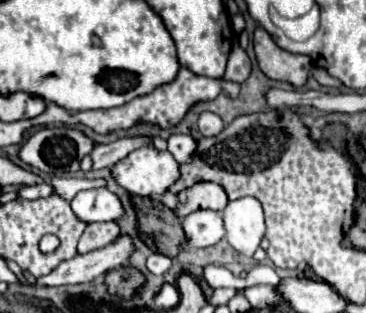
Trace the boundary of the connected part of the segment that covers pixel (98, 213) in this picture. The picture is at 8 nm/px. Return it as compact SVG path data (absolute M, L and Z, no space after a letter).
M90 189L90 191L80 191L72 201L70 201L72 213L76 219L84 223L94 223L94 221L114 221L122 215L122 205L120 199L110 193L108 189Z

